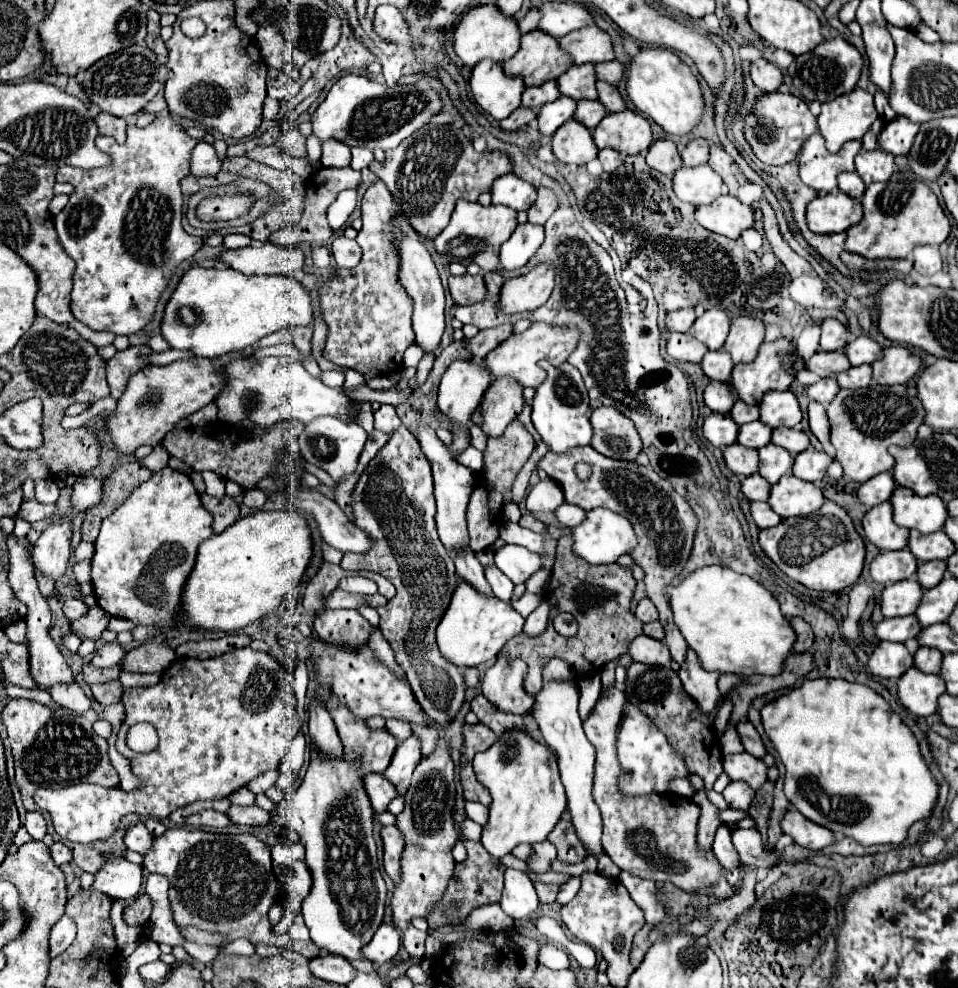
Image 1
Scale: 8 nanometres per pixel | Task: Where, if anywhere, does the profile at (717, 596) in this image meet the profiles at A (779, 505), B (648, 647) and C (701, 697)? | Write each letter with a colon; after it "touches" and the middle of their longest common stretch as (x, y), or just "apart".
A: apart
B: apart
C: touches (699, 662)

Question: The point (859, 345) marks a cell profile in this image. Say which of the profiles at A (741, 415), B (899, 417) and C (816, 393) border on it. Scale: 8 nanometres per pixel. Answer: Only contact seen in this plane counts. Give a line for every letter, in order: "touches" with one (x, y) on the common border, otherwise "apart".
A: apart
B: apart
C: apart

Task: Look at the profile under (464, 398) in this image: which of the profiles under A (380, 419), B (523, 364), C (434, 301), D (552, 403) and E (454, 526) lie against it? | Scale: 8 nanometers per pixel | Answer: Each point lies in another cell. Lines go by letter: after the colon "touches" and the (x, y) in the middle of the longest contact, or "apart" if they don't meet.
A: apart
B: touches (488, 369)
C: apart
D: apart
E: touches (450, 452)

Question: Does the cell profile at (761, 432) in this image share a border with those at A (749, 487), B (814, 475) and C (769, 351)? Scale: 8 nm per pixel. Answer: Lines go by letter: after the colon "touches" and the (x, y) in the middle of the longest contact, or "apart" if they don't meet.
A: apart
B: apart
C: apart

